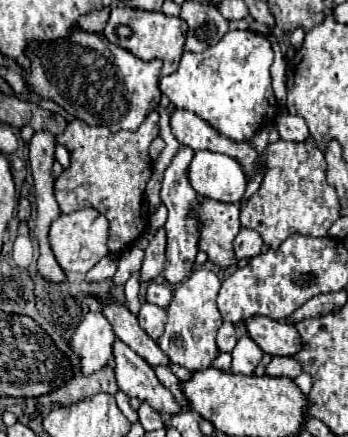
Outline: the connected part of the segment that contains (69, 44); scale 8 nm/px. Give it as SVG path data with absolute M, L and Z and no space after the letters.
M73 28L69 36L41 42L31 50L27 48L25 54L31 62L29 72L25 72L27 86L89 126L109 126L111 132L135 130L159 106L159 60L139 60L125 48L107 42L103 34Z

